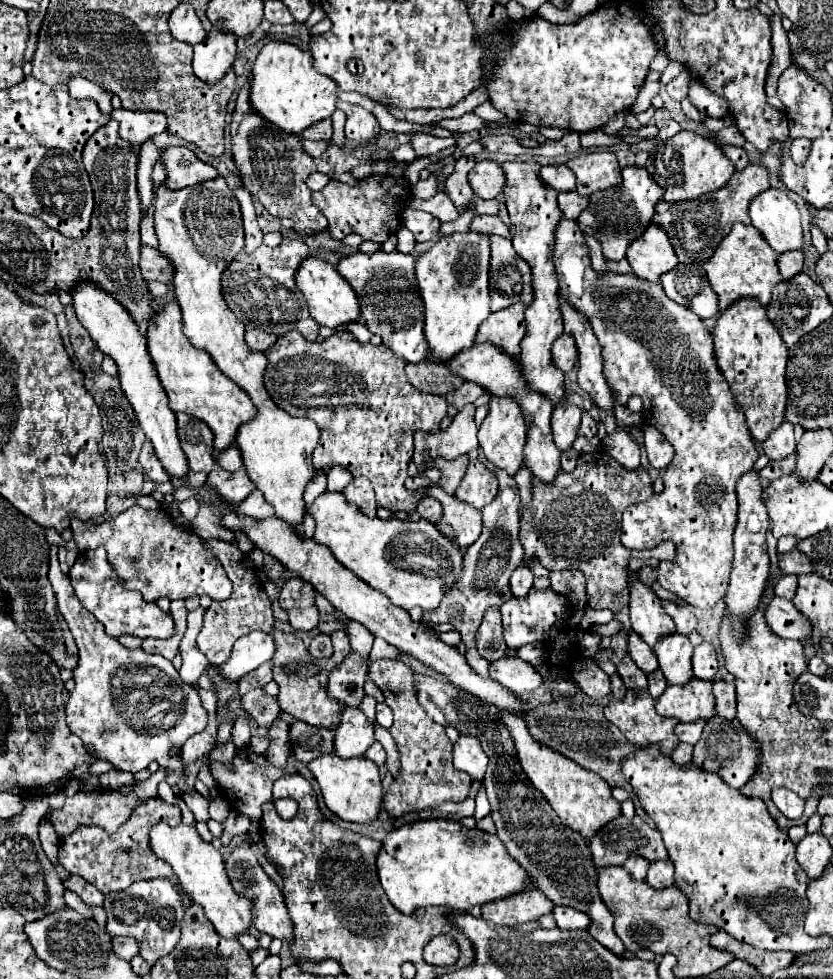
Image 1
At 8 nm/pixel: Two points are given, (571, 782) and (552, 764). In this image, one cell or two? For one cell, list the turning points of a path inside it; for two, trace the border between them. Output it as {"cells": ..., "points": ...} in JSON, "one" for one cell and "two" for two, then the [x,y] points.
{"cells":"one","points":[[558,775]]}

